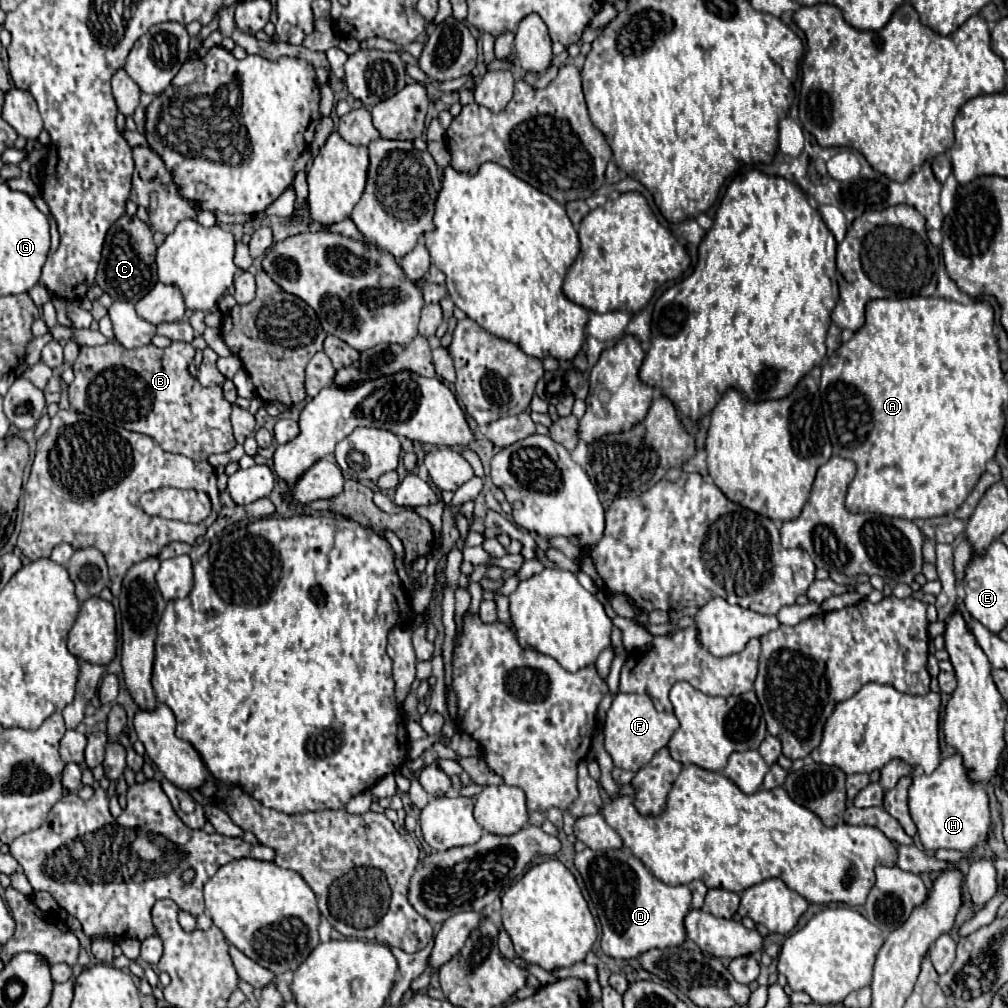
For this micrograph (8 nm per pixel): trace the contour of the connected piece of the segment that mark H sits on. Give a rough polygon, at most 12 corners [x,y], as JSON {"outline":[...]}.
{"outline":[[959,754],[913,768],[909,812],[927,850],[969,852],[991,830]]}

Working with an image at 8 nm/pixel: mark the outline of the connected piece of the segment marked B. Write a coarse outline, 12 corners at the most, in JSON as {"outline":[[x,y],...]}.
{"outline":[[81,346],[69,404],[193,460],[235,446],[195,348]]}

